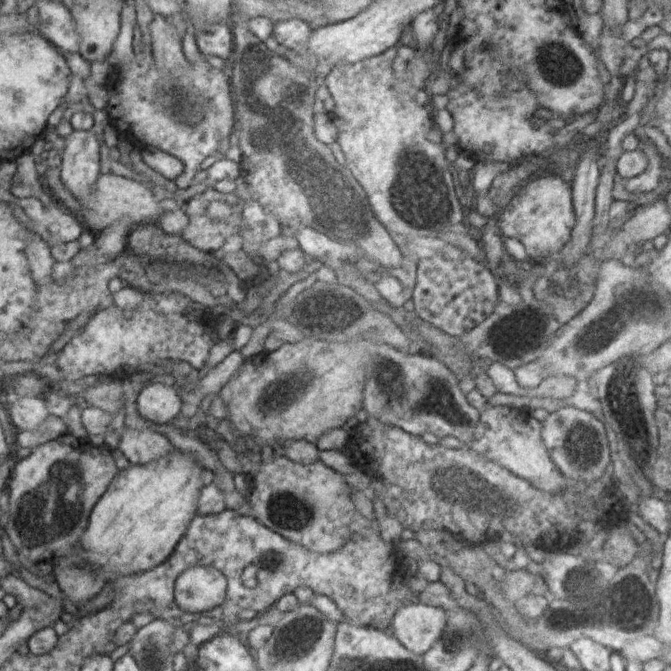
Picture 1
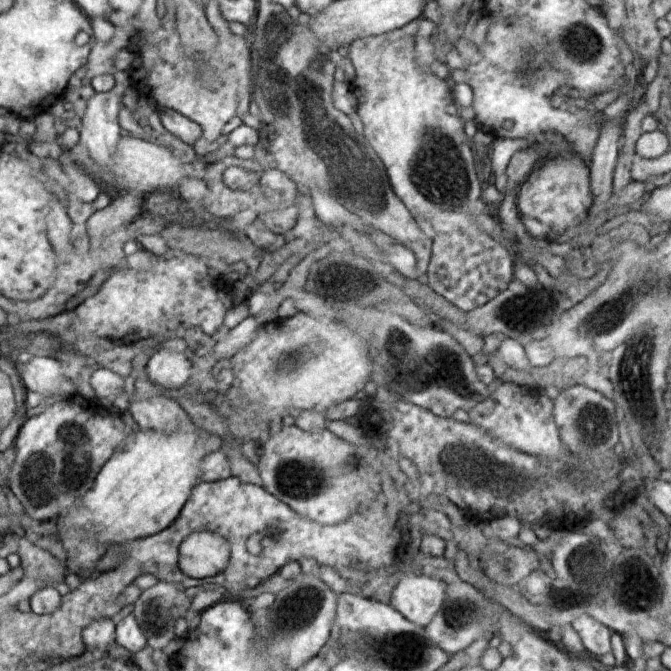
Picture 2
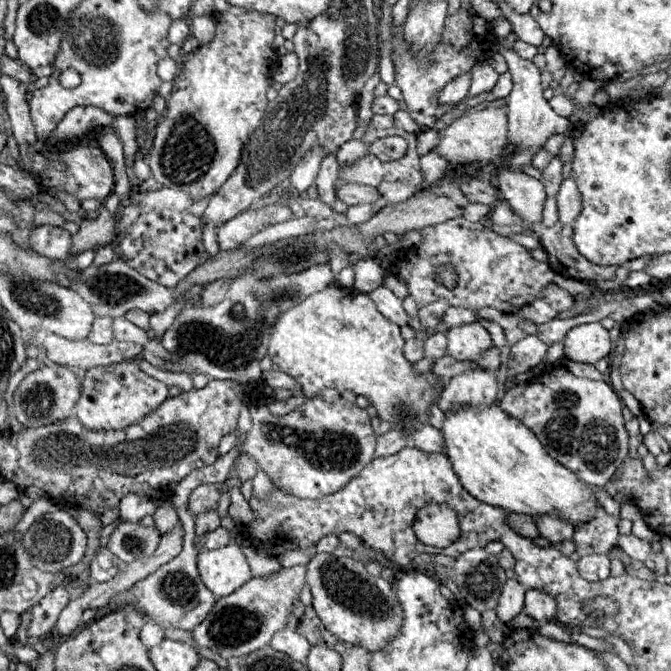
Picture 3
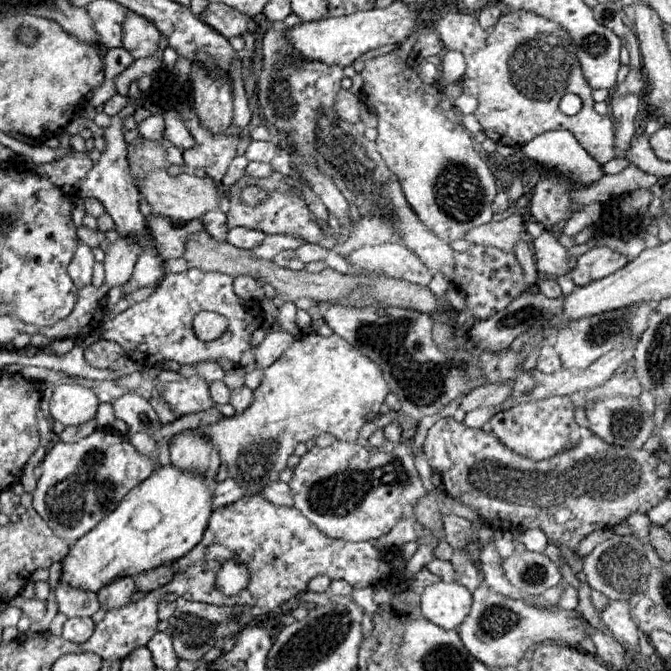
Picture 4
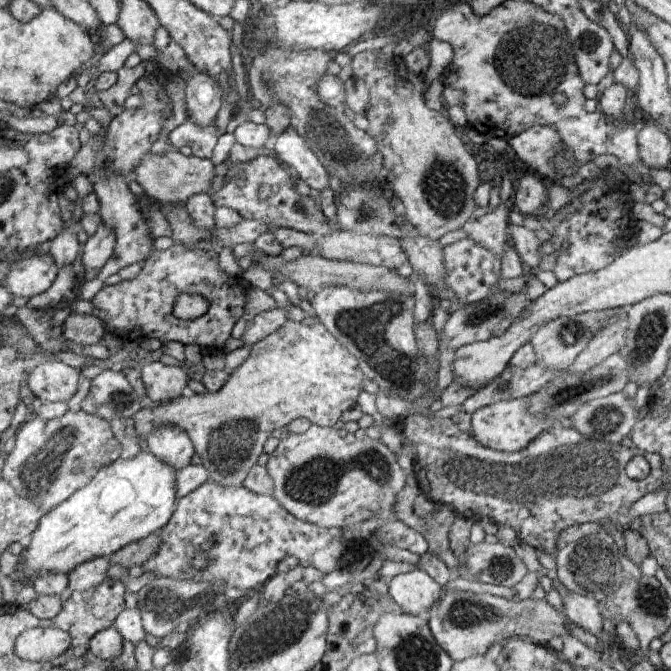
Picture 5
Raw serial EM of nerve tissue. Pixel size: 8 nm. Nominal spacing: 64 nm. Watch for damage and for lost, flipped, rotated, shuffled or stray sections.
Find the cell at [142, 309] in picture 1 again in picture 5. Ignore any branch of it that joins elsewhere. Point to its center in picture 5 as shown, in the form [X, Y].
[138, 309]

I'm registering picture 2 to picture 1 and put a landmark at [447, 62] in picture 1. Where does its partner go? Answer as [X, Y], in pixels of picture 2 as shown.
[470, 37]

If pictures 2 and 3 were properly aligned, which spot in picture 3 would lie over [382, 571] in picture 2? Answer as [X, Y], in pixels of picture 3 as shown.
[257, 545]

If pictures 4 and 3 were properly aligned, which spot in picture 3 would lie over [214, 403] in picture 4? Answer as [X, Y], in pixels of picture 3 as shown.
[443, 352]

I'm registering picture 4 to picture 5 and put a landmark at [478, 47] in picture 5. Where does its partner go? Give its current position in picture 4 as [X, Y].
[487, 55]

